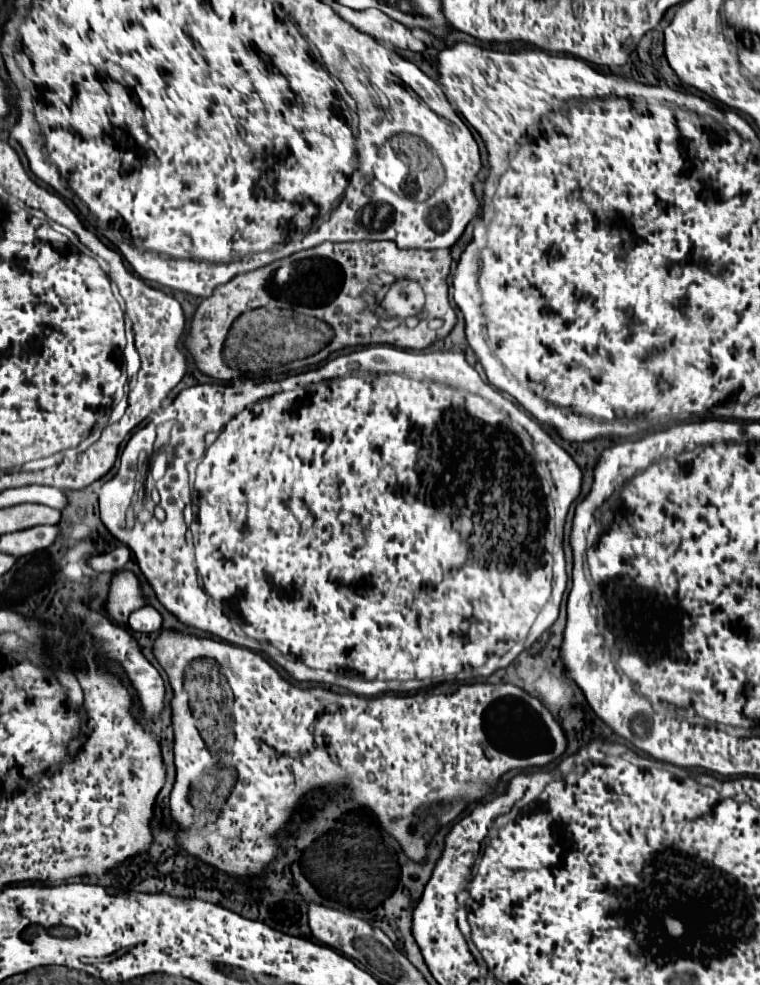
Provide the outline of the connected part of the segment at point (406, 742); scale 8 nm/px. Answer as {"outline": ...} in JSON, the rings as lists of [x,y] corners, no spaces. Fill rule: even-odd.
{"outline":[[[172,630],[164,631],[155,641],[155,657],[167,671],[175,691],[173,729],[177,781],[170,794],[169,807],[181,827],[181,847],[231,875],[261,873],[277,853],[273,833],[289,819],[299,797],[315,787],[337,785],[351,785],[353,797],[377,815],[381,827],[397,837],[413,861],[421,861],[431,835],[441,825],[455,821],[475,801],[481,801],[495,785],[495,779],[509,769],[545,767],[561,757],[567,747],[563,729],[547,707],[537,697],[509,683],[441,683],[413,695],[381,695],[373,699],[337,695],[323,689],[301,689],[281,679],[277,669],[251,649]],[[195,659],[213,659],[227,677],[233,691],[229,721],[201,721],[193,717],[191,697],[185,693],[185,669]],[[329,707],[339,709],[329,713]],[[313,723],[315,731],[311,733]]]}

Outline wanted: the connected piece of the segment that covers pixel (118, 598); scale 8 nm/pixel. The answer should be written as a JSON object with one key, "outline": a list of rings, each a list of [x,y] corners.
{"outline":[[[131,571],[115,573],[111,583],[109,603],[107,603],[108,614],[114,620],[127,624],[129,615],[143,605],[145,605],[145,599],[141,595],[137,577]]]}

